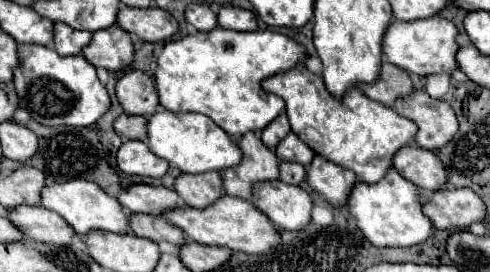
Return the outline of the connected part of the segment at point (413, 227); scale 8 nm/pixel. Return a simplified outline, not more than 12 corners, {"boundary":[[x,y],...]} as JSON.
{"boundary":[[398,171],[354,185],[348,217],[376,247],[434,235],[420,191]]}

